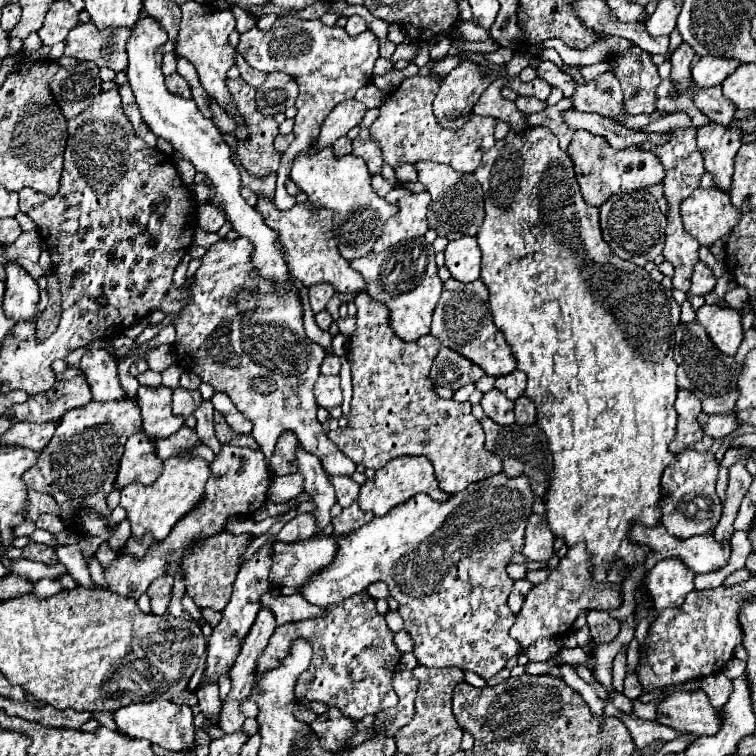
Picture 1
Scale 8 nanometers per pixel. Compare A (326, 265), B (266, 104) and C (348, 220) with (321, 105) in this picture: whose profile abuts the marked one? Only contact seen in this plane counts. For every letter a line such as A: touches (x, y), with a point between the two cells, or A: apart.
A: touches (281, 209)
B: touches (292, 77)
C: touches (293, 161)

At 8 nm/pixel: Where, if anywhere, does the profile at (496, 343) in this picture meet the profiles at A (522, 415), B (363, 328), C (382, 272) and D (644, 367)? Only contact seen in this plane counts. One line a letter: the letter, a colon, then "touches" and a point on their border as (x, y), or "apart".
A: apart
B: touches (437, 338)
C: touches (435, 307)
D: touches (496, 325)

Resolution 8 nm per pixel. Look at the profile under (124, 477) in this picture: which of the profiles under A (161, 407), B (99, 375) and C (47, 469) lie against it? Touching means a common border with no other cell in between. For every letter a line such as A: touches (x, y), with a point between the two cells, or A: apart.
A: touches (146, 434)
B: apart
C: touches (121, 457)

